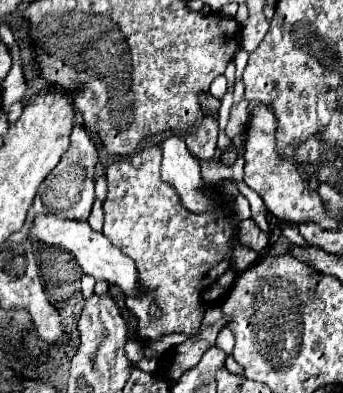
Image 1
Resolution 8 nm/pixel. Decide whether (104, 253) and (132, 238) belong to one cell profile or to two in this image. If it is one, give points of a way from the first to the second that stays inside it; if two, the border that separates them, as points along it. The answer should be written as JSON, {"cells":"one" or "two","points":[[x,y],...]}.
{"cells":"two","points":[[102,232],[110,240],[110,243],[113,243],[122,253],[125,253],[125,256],[133,259],[141,284],[145,288],[154,289],[153,298]]}

